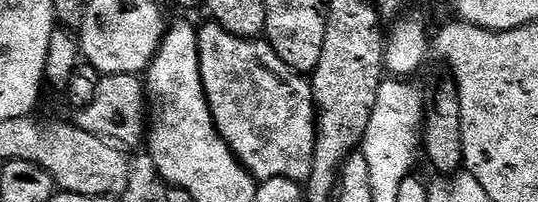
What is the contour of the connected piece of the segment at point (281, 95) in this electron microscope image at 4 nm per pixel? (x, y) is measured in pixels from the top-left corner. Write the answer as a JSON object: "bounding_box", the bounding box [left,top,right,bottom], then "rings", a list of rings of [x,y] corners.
{"bounding_box":[197,22,315,181],"rings":[[[207,22],[204,28],[200,27],[198,34],[197,50],[203,93],[209,102],[215,128],[231,153],[256,181],[273,178],[306,181],[311,173],[315,149],[315,99],[310,79],[281,62],[281,58],[277,58],[277,50],[273,50],[266,39],[234,36],[214,22]]]}

